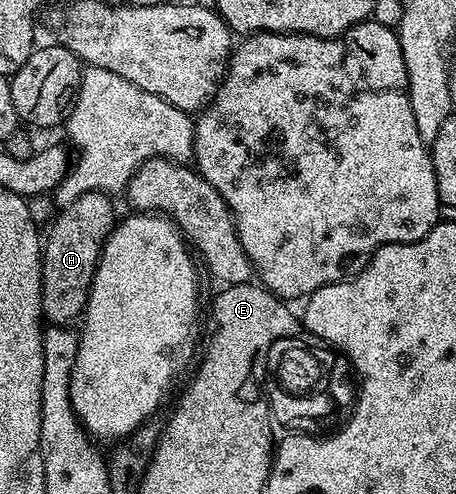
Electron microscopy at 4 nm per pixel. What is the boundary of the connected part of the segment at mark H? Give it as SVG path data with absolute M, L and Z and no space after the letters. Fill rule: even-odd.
M107 192L82 194L82 198L74 198L74 202L63 205L55 213L50 224L52 229L48 236L46 232L42 244L40 262L40 310L49 325L68 326L83 317L100 252L118 223L112 200L113 197Z

